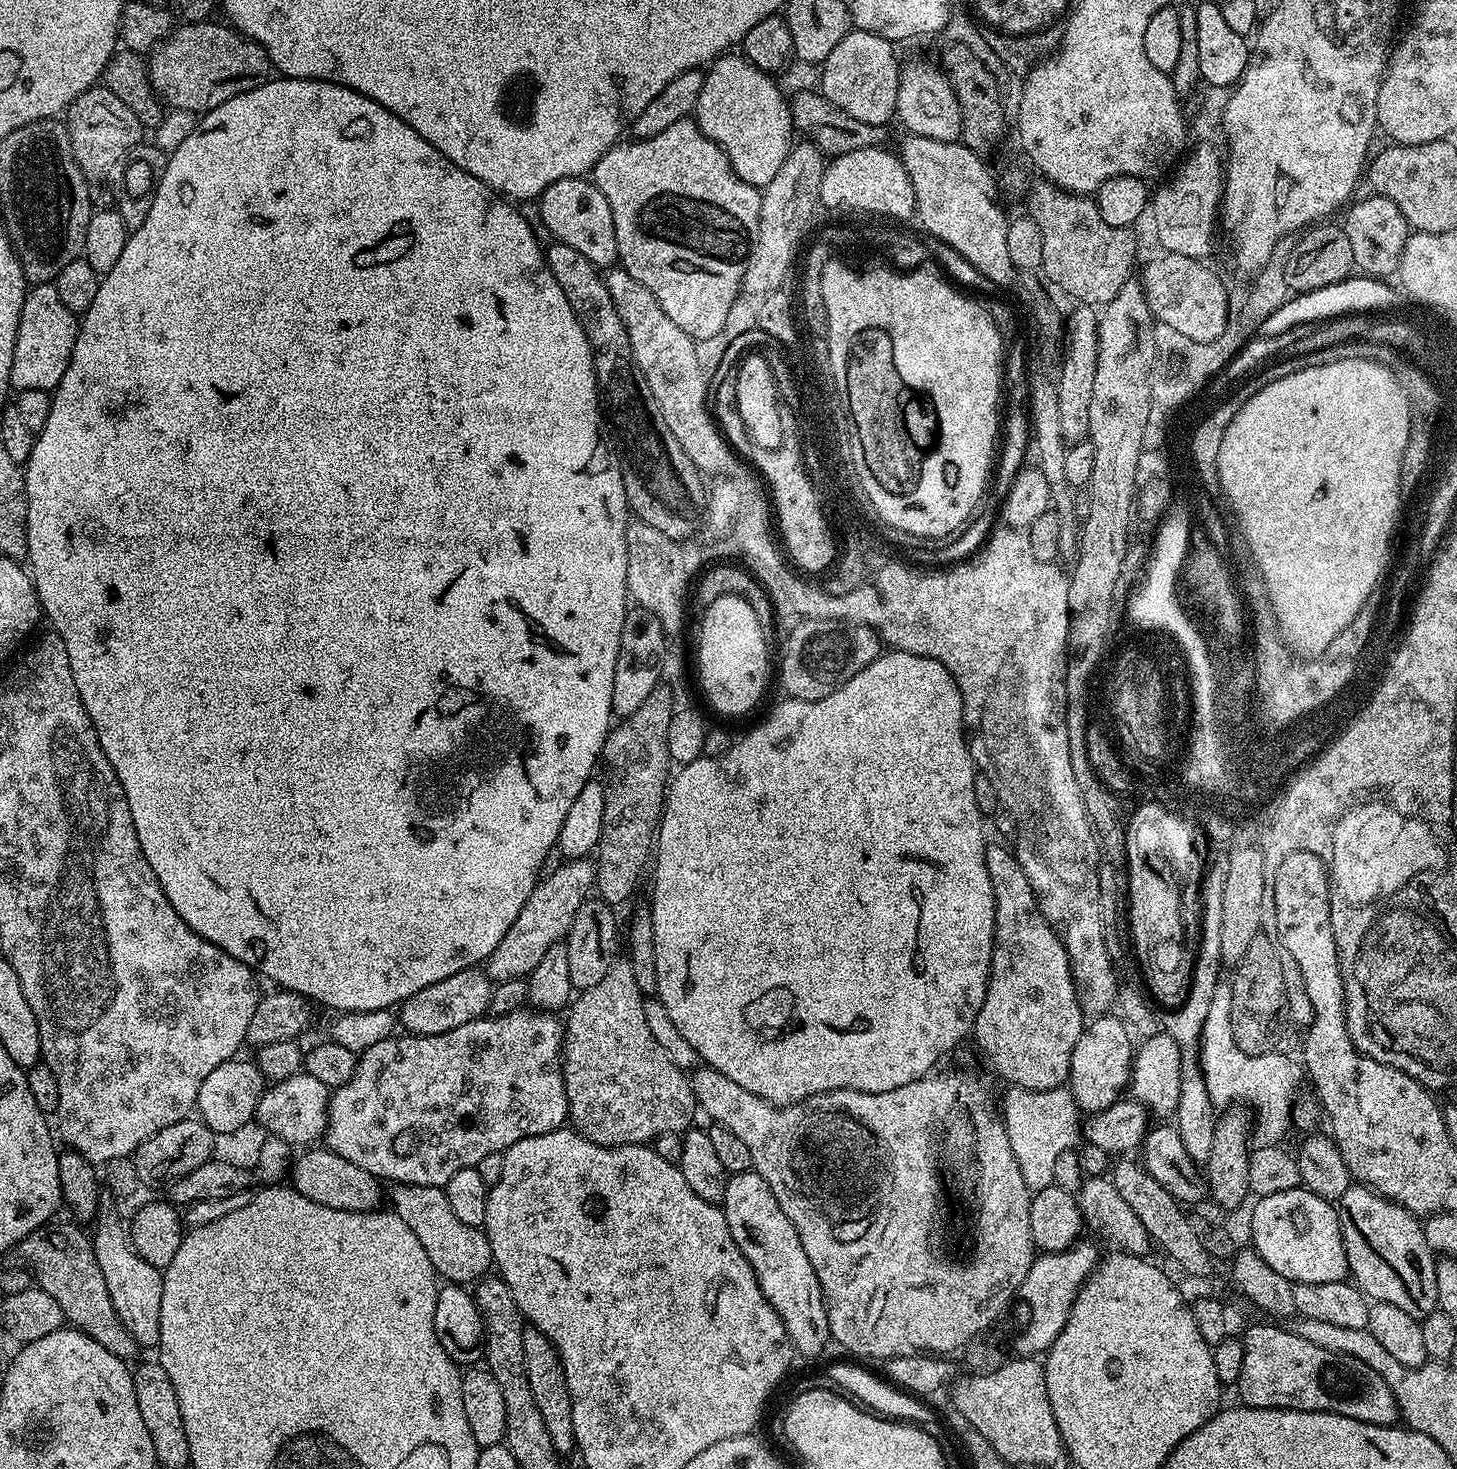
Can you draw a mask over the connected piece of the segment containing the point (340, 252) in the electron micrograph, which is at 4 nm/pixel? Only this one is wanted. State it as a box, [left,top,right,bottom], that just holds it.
[24,78,630,1014]

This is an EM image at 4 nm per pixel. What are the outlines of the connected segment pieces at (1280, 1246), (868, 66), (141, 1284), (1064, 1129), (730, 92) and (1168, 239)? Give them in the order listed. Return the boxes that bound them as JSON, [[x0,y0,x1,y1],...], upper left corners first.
[[1251,1186,1348,1284],[819,32,902,125],[90,1189,164,1349],[1002,1087,1082,1193],[694,54,794,190],[1150,141,1224,259]]

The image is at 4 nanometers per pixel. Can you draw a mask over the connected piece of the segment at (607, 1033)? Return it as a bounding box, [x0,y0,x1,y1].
[562,958,698,1148]

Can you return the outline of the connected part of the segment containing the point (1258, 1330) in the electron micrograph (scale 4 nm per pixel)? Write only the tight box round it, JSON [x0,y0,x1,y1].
[1238,1324,1400,1424]

